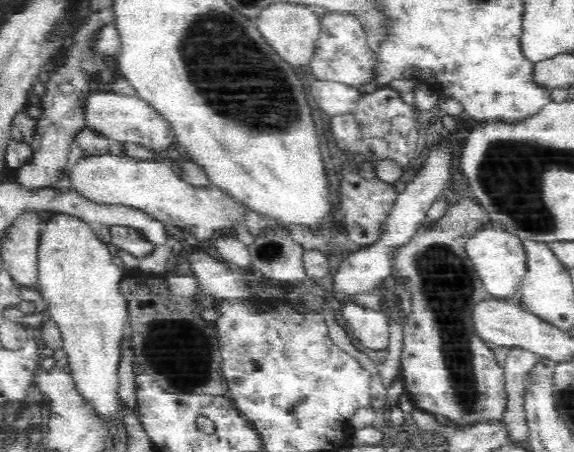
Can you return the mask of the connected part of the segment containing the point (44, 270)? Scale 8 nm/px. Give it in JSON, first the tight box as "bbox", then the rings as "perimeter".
{"bbox":[35,212,128,416],"perimeter":[[[53,212],[42,223],[41,235],[37,245],[37,281],[35,288],[49,305],[51,320],[55,321],[63,336],[62,348],[67,353],[66,365],[77,382],[77,389],[96,405],[105,416],[119,413],[116,365],[119,359],[118,345],[121,334],[125,333],[128,323],[127,298],[121,294],[124,279],[122,270],[113,262],[111,251],[102,243],[89,223],[72,214]]]}

